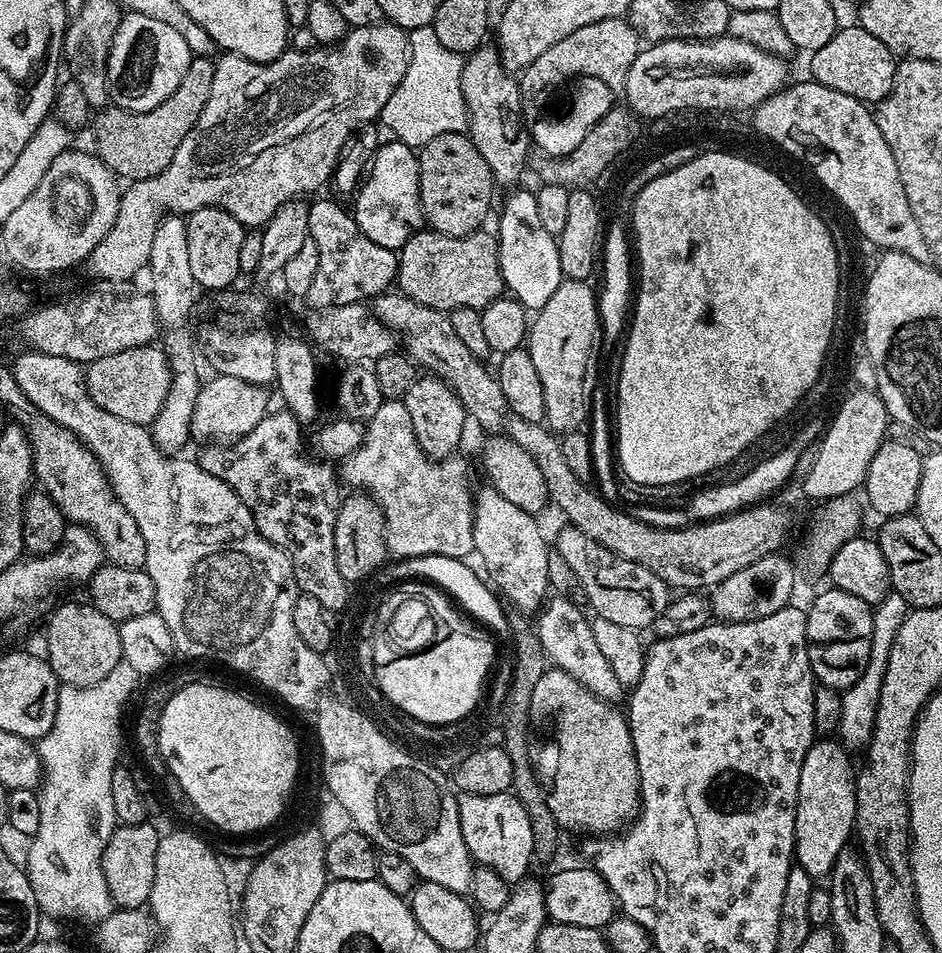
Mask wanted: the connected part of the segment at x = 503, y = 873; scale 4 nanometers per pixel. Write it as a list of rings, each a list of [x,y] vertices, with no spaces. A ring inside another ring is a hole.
[[[511,791],[502,794],[478,794],[466,793],[460,799],[460,821],[462,822],[462,838],[466,838],[468,853],[473,861],[481,868],[489,868],[496,871],[507,882],[519,882],[529,875],[528,867],[534,864],[536,851],[534,850],[534,830],[530,830],[530,814],[526,806]]]

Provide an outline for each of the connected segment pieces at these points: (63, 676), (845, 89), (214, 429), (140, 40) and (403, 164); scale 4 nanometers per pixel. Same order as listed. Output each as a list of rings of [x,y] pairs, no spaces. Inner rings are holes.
[[[64,604],[50,618],[46,630],[48,652],[46,659],[63,685],[89,688],[97,685],[123,661],[119,625],[101,611],[84,604]]]
[[[859,26],[841,27],[834,34],[834,38],[826,42],[826,46],[811,53],[810,60],[810,76],[817,84],[830,86],[830,90],[838,90],[842,94],[850,94],[850,98],[863,100],[869,106],[879,104],[890,94],[898,63],[890,49],[882,46],[882,42],[874,38],[874,34]]]
[[[219,374],[203,385],[192,419],[191,439],[200,442],[231,442],[250,434],[262,418],[269,415],[267,387],[250,382],[242,382],[238,378],[230,378]]]
[[[127,13],[114,34],[108,55],[108,95],[111,103],[131,112],[154,110],[154,106],[166,102],[166,98],[178,90],[178,82],[182,82],[192,58],[190,46],[186,46],[182,34],[178,34],[174,26],[146,18],[146,14]]]
[[[395,138],[376,148],[372,166],[355,193],[354,215],[358,226],[378,246],[398,250],[414,233],[425,227],[424,207],[420,201],[420,158],[417,149]]]

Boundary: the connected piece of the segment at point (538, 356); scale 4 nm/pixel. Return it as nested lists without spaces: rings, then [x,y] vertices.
[[[566,280],[554,290],[550,302],[535,313],[531,321],[526,347],[534,366],[538,369],[538,378],[542,381],[542,394],[546,394],[546,414],[544,419],[553,433],[565,434],[585,427],[592,410],[592,395],[598,383],[596,375],[600,372],[600,348],[602,349],[602,321],[598,307],[598,292],[587,280]]]

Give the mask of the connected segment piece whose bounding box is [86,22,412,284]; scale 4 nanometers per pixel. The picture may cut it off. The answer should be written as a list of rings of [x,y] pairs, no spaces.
[[[381,22],[379,24],[367,24],[361,28],[353,27],[347,33],[343,40],[334,43],[331,47],[317,46],[310,52],[298,52],[295,50],[285,50],[277,60],[270,61],[269,64],[259,64],[253,60],[247,60],[241,56],[224,54],[216,60],[216,69],[214,70],[214,83],[210,89],[210,98],[206,98],[206,110],[202,110],[202,118],[182,138],[182,146],[174,153],[174,162],[162,174],[154,178],[145,180],[131,181],[121,191],[120,205],[118,206],[118,218],[114,222],[112,229],[94,246],[94,250],[88,255],[86,269],[96,280],[109,280],[112,284],[120,284],[123,280],[132,280],[139,272],[143,273],[148,266],[150,258],[150,246],[154,243],[154,230],[158,230],[162,214],[187,214],[194,210],[203,208],[221,208],[231,214],[239,224],[247,226],[249,229],[256,230],[268,223],[273,214],[281,208],[283,204],[291,200],[298,200],[307,197],[307,192],[316,192],[325,183],[326,185],[332,179],[332,173],[336,170],[336,163],[340,161],[340,153],[344,151],[345,144],[353,139],[352,131],[355,128],[363,129],[371,125],[380,115],[380,111],[390,102],[390,94],[402,82],[402,78],[408,72],[408,59],[412,56],[412,48],[408,44],[408,32],[399,28],[391,22]]]

